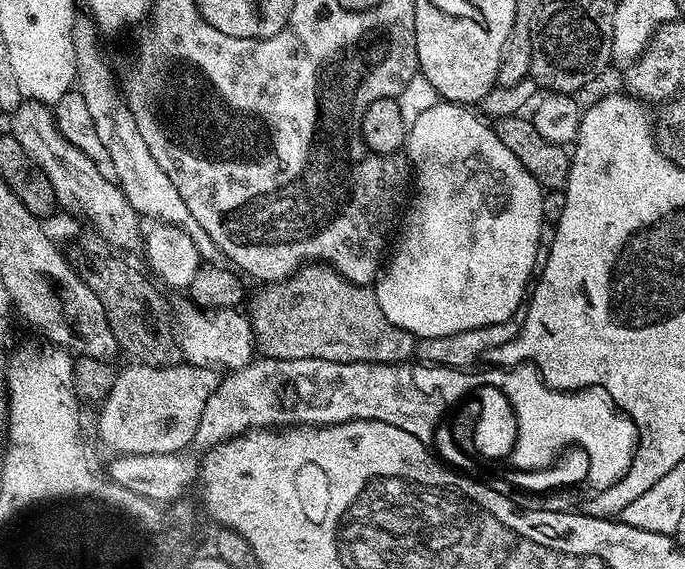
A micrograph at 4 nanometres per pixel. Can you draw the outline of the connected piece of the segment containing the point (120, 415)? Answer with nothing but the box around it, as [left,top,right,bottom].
[99,362,221,456]

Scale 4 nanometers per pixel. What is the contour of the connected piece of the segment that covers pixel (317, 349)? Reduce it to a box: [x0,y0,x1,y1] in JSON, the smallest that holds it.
[246,266,418,364]

